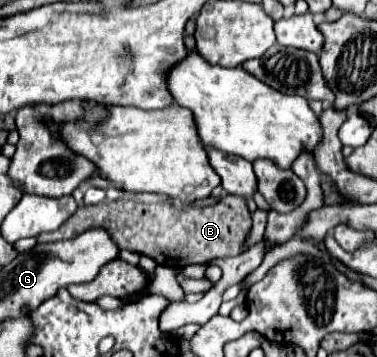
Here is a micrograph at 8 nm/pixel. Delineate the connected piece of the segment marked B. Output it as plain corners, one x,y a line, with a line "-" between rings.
224,196
218,204
214,206
188,206
186,210
178,210
168,202
158,202
158,204
142,204
134,200
118,200
118,202
100,202
96,206
80,206
74,216
98,216
98,226
104,224
104,228
110,230
110,238
114,238
120,248
154,248
150,256
154,260
168,260
168,262
184,262
186,264
208,264
216,258
228,258
228,256
238,256
244,250
246,238
250,234
252,218
250,210
244,202
244,198
238,196

